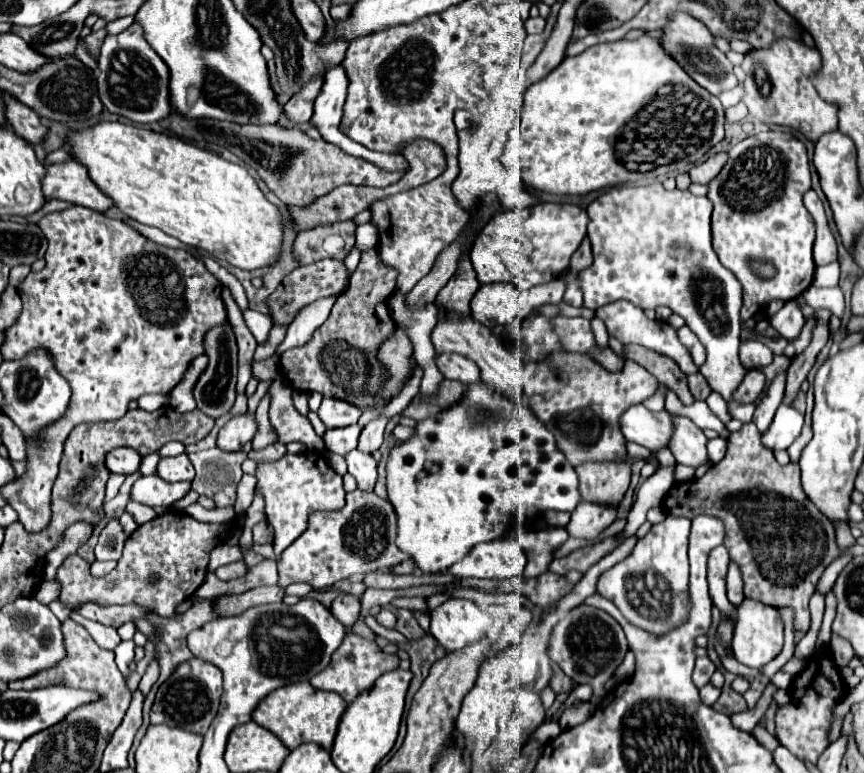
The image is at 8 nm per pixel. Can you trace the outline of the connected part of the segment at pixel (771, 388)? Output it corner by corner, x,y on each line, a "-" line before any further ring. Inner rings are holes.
780,371
772,383
768,385
766,393
762,395
760,403
756,405
756,411
754,411
754,417
752,421
756,423
756,427
760,431
766,431
770,427
770,421
774,419
774,413
776,409
780,407
782,403
782,397
784,397
784,385
786,385
786,371

